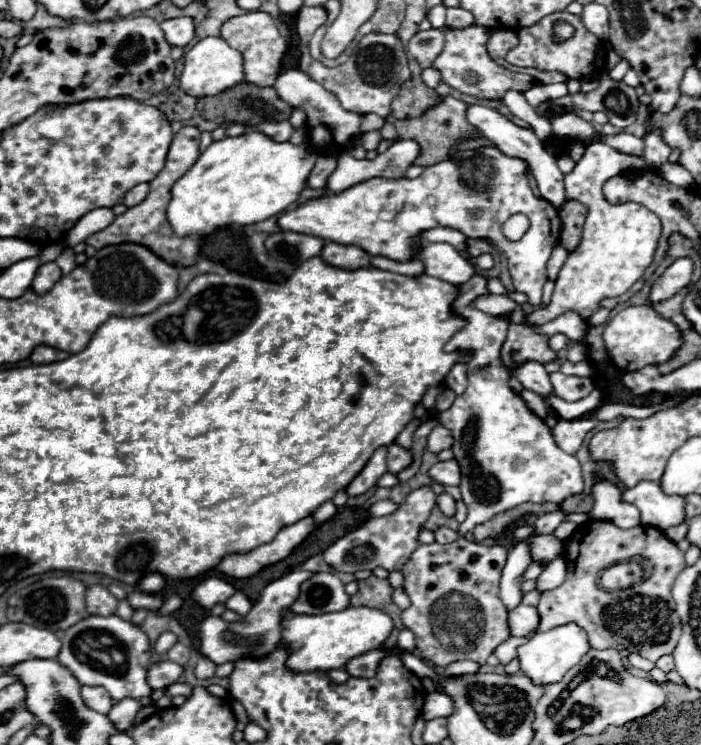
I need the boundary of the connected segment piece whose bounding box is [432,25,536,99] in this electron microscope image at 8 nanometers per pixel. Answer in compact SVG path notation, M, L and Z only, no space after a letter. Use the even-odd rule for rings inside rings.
M472 25L464 29L446 29L444 35L446 35L446 47L436 57L432 67L440 71L440 77L446 85L458 89L460 93L474 95L478 99L502 99L504 93L510 89L524 93L530 87L534 87L536 83L534 77L524 75L524 73L512 73L490 59L490 55L486 53L486 41L488 41L486 27Z

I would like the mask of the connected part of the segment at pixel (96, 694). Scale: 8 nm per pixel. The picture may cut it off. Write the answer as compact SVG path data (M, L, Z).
M82 685L80 695L84 697L84 703L88 705L88 709L98 711L102 715L106 715L110 711L110 707L114 705L104 687L86 687L86 685Z

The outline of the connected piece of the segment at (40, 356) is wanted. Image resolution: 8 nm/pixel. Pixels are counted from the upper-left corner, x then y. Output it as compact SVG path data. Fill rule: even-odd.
M38 345L32 355L30 355L30 361L32 363L52 363L52 361L62 361L66 359L68 353L60 351L60 349L52 349L48 345Z

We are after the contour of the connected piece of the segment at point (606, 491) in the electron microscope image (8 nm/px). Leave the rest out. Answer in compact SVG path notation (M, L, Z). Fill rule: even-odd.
M602 479L600 483L596 483L592 489L594 509L590 511L590 517L600 519L600 521L612 521L614 525L618 525L622 529L638 527L640 525L640 511L634 505L624 503L620 495L622 493L614 485L614 481Z

